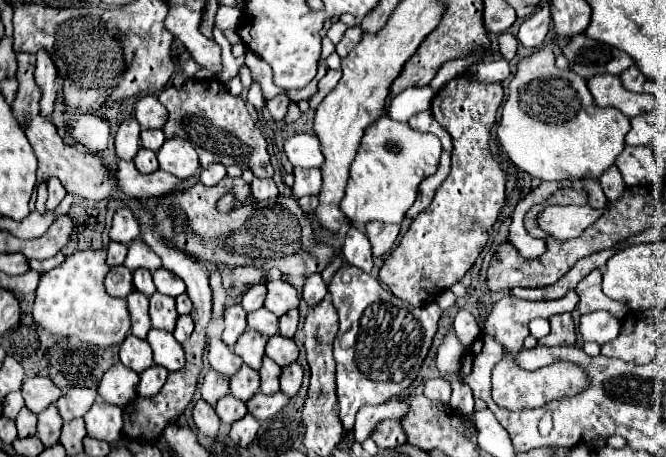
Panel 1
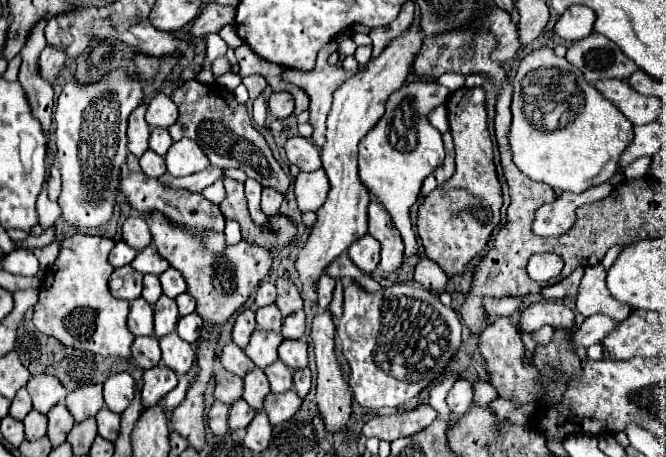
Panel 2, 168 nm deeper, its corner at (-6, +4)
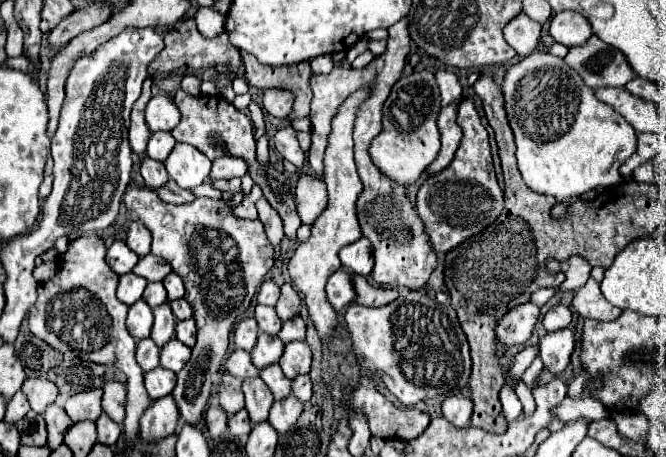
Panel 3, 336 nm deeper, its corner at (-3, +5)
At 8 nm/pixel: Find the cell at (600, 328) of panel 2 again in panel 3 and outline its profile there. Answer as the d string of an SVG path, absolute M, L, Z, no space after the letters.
M570 328L550 332L540 340L540 358L544 362L544 370L554 376L562 374L570 362L570 354L574 350L574 334Z

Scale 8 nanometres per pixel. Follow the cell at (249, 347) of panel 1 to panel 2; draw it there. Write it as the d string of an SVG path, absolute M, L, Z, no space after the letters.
M255 329L249 345L245 347L245 353L251 357L251 361L265 369L267 365L277 361L277 347L281 345L283 337L281 333L269 333L263 329Z

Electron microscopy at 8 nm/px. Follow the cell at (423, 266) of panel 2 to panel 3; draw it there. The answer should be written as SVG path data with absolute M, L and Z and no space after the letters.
M420 70L410 76L402 76L384 102L384 128L370 144L370 156L382 174L390 176L398 184L412 184L434 162L440 150L440 132L436 118L440 112L440 92L434 72Z

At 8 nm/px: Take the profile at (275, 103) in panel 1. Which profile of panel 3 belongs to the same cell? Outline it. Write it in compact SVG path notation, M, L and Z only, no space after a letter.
M266 90L264 92L264 108L274 118L288 118L294 106L294 96L288 90Z

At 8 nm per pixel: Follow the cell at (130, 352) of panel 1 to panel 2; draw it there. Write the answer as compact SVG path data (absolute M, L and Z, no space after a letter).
M135 337L131 345L131 357L137 361L141 369L149 369L161 363L161 349L157 337Z

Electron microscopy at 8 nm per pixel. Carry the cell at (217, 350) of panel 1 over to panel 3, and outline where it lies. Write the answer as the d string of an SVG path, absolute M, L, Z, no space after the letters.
M234 350L230 354L230 358L226 360L226 370L240 380L256 378L260 374L260 370L250 360L250 352L246 352L246 350Z

